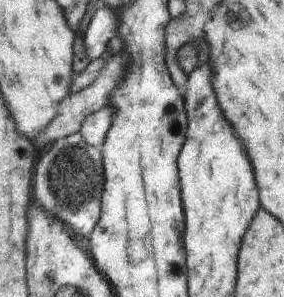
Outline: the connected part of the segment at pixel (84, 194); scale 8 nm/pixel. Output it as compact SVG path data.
M75 133L56 142L41 158L36 170L35 198L83 236L91 238L103 214L107 182L104 150L92 145L83 133Z

